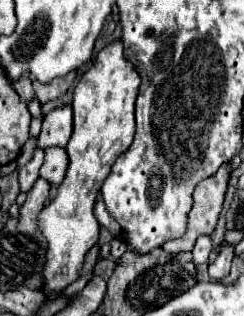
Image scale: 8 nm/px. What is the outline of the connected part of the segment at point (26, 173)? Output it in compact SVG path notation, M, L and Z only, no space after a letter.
M36 150L32 160L26 166L18 168L18 182L20 182L22 192L28 192L32 188L32 184L38 180L38 170L42 166L42 160L44 160L44 152Z

